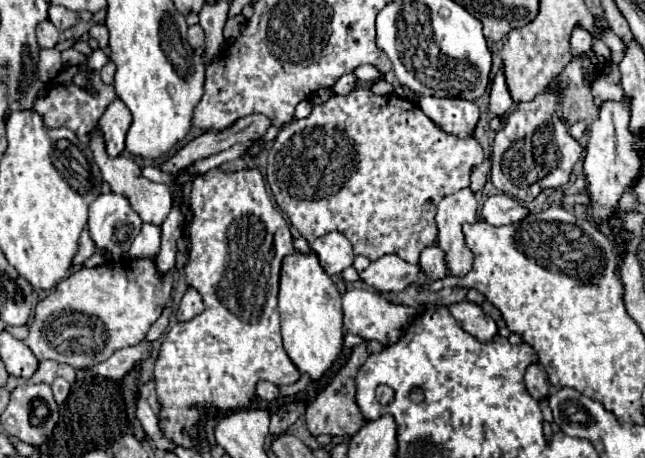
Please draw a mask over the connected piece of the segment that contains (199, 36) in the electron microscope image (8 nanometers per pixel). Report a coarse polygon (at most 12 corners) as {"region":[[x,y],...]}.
{"region":[[200,24],[188,28],[192,48],[204,46],[204,30]]}

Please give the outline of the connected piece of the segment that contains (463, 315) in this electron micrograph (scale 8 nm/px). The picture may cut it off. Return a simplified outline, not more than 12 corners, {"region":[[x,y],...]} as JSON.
{"region":[[458,302],[450,312],[480,342],[498,332],[478,304]]}

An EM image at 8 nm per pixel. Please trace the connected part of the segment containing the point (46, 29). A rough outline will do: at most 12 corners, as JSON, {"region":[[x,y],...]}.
{"region":[[50,20],[36,28],[40,48],[54,48],[60,32]]}

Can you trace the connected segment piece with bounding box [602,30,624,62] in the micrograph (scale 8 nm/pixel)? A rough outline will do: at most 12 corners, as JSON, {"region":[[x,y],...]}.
{"region":[[610,30],[602,32],[602,40],[612,50],[612,60],[620,62],[624,56],[624,42],[612,36]]}

